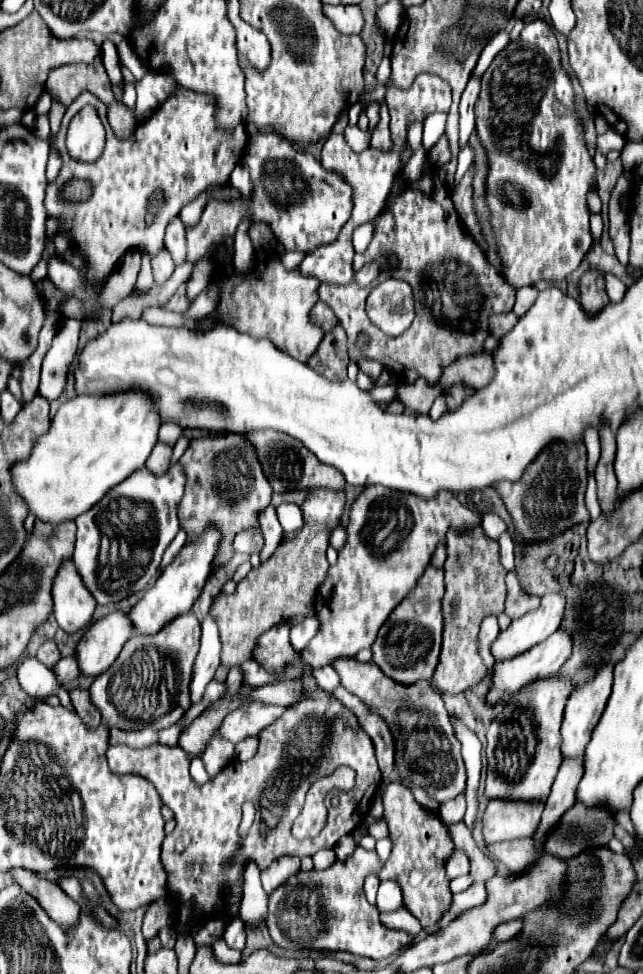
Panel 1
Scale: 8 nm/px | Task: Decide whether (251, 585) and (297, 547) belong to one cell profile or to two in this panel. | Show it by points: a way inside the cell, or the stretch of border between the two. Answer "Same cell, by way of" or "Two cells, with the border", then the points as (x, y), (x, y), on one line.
Same cell, by way of (281, 570)

